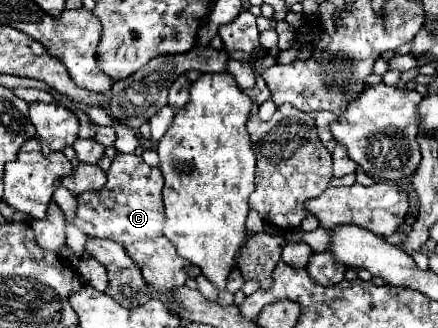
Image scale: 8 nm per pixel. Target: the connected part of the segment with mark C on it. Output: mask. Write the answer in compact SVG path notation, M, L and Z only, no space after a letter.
M117 153L107 171L107 183L97 191L91 189L77 195L79 207L73 225L81 229L85 235L113 239L119 245L123 245L127 255L131 255L131 259L139 265L145 281L165 293L185 285L187 279L195 279L197 275L201 275L201 269L193 267L189 261L183 261L175 253L171 241L167 241L165 235L161 233L163 227L161 189L163 175L157 167L149 167L137 155Z

